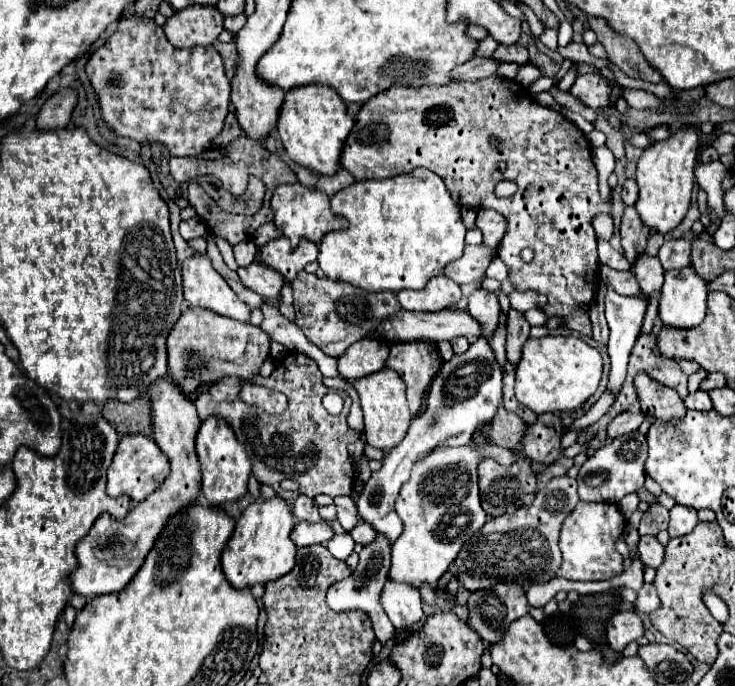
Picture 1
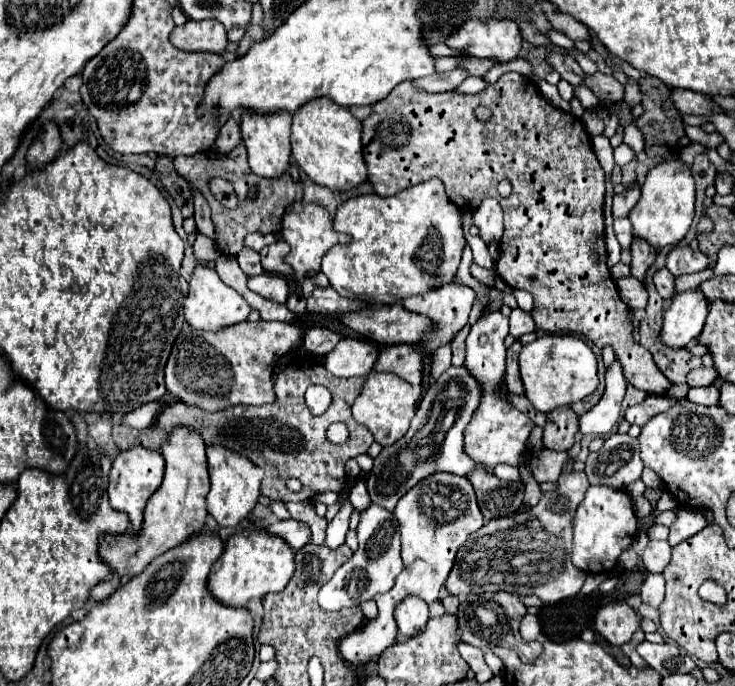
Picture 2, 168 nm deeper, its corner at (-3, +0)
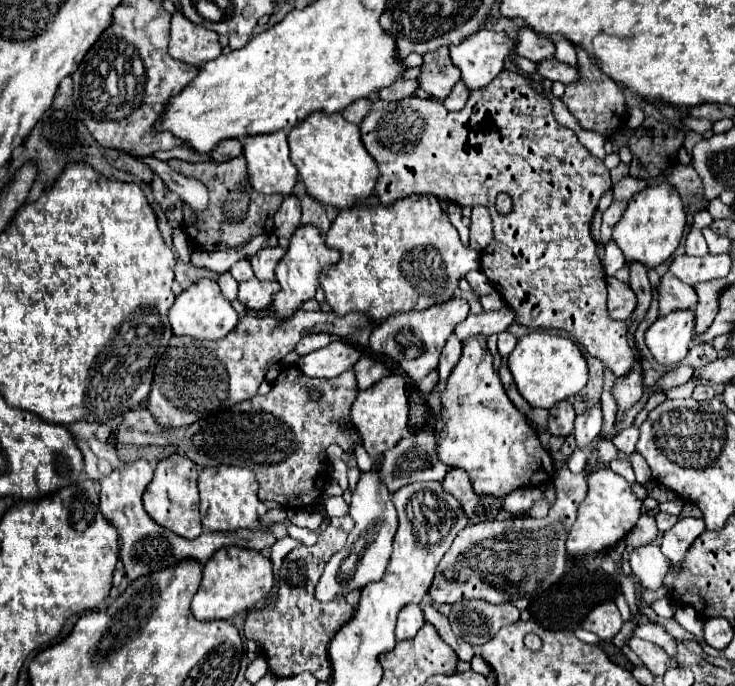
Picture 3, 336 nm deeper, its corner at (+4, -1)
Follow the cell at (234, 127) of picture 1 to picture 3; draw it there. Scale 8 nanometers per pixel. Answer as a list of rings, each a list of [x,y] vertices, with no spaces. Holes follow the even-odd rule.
[[[230,140],[230,142],[222,142],[210,156],[216,160],[216,162],[226,162],[230,158],[236,158],[242,154],[242,144],[240,140]]]

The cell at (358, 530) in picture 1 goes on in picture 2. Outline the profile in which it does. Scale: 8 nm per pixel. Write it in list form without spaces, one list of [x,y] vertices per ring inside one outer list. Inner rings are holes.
[[[359,481],[359,483],[351,489],[349,501],[351,501],[351,505],[353,505],[353,511],[357,511],[357,513],[363,513],[363,511],[369,507],[369,497],[367,497],[365,481]]]

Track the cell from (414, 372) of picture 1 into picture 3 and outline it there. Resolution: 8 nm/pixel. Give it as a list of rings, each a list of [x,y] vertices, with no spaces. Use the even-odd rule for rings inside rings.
[[[362,356],[354,366],[354,374],[356,374],[358,390],[366,390],[372,384],[376,384],[380,378],[388,376],[388,368],[372,356]]]

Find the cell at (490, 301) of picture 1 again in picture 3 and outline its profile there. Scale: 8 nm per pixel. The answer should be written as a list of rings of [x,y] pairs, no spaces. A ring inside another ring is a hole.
[[[484,336],[464,340],[462,358],[452,370],[446,388],[440,392],[440,406],[434,418],[438,460],[448,468],[466,470],[478,496],[504,498],[516,488],[540,486],[552,480],[554,460],[542,448],[528,418],[508,400],[494,372],[492,354]]]

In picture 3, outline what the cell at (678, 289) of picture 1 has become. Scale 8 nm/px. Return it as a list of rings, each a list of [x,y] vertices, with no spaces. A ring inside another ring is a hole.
[[[676,310],[658,318],[646,330],[646,346],[662,366],[676,366],[690,348],[694,336],[694,312]]]

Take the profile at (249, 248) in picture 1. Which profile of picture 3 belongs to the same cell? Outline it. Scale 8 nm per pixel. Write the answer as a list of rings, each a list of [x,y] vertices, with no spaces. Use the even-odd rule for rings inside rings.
[[[240,260],[240,262],[236,262],[236,264],[230,268],[230,274],[232,274],[238,282],[254,278],[254,272],[252,272],[252,268],[250,268],[250,262],[248,262],[248,260]]]

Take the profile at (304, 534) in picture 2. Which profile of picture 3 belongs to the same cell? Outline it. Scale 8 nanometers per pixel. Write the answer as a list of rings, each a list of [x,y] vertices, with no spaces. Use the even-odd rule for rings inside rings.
[[[136,460],[132,466],[122,466],[100,482],[100,486],[102,486],[100,512],[118,530],[118,536],[122,540],[120,560],[124,562],[124,570],[126,570],[126,576],[130,582],[134,582],[140,576],[148,576],[152,572],[176,566],[182,560],[196,560],[196,562],[200,562],[200,566],[204,566],[206,560],[216,550],[220,550],[224,546],[240,546],[240,548],[250,548],[250,550],[258,550],[258,552],[268,552],[268,548],[276,542],[272,532],[264,532],[264,530],[236,530],[232,534],[204,532],[196,540],[188,540],[188,538],[182,538],[182,536],[162,528],[148,516],[148,512],[144,510],[144,504],[142,504],[142,494],[144,494],[148,482],[152,480],[152,474],[154,474],[152,464],[148,464],[146,460]]]

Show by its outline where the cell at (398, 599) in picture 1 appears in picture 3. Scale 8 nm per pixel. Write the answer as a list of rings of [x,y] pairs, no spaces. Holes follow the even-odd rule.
[[[412,604],[412,606],[404,606],[404,610],[400,610],[398,614],[398,624],[396,624],[396,638],[398,640],[410,640],[416,636],[416,632],[426,624],[424,616],[420,614],[420,606]]]

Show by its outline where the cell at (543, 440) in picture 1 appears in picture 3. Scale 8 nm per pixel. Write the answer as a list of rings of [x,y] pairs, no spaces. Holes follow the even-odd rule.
[[[560,402],[556,406],[552,406],[550,410],[550,420],[548,420],[548,430],[554,436],[568,436],[574,430],[574,408],[570,402]]]

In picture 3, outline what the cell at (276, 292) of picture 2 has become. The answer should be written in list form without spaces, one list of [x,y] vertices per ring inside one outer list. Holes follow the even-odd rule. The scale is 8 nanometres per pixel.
[[[258,278],[240,282],[238,300],[250,310],[262,310],[272,302],[272,296],[280,290],[278,282],[260,282]]]

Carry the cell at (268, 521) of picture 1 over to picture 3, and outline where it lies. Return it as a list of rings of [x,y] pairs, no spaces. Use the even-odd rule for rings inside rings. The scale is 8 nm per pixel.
[[[236,546],[218,550],[206,562],[202,574],[204,576],[200,582],[200,590],[192,598],[192,614],[196,620],[202,620],[202,622],[230,620],[238,612],[250,610],[258,602],[262,602],[274,586],[270,558],[266,558],[266,554],[262,554],[262,552],[244,550],[244,548],[236,548]]]

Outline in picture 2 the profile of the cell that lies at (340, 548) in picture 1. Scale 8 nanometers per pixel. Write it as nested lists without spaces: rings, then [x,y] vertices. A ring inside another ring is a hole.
[[[345,499],[341,511],[335,515],[333,521],[329,521],[327,525],[327,539],[325,539],[325,545],[335,549],[335,547],[341,547],[341,543],[345,543],[345,535],[349,531],[349,519],[351,519],[351,503]]]

